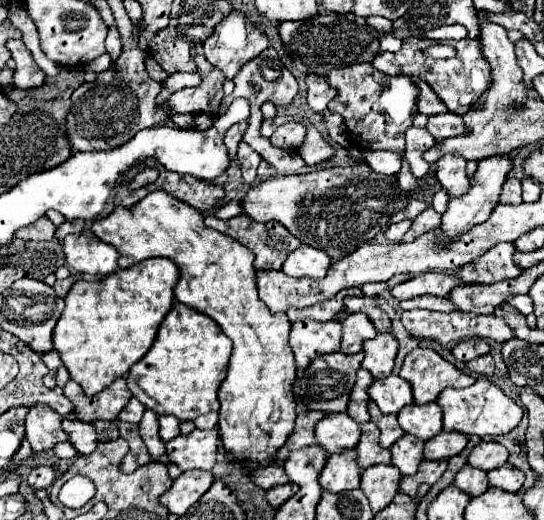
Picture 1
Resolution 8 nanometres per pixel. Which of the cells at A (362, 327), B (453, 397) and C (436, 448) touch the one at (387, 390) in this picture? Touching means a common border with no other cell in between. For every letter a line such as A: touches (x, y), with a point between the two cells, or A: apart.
A: apart
B: apart
C: apart

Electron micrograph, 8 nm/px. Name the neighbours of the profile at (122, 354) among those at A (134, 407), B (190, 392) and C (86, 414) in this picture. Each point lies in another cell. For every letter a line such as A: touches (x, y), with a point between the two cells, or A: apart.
A: apart
B: touches (153, 341)
C: touches (96, 392)

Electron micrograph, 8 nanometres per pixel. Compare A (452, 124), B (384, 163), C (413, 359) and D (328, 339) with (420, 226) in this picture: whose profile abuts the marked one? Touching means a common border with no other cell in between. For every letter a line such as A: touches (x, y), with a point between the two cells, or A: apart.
A: apart
B: apart
C: apart
D: apart

